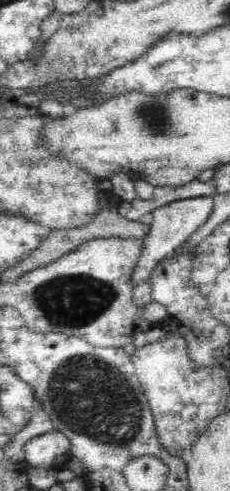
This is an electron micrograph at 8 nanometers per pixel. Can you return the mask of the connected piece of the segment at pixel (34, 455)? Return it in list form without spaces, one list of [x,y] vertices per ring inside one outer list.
[[[60,431],[37,435],[24,445],[25,463],[29,468],[52,468],[57,457],[68,454],[71,443]]]

